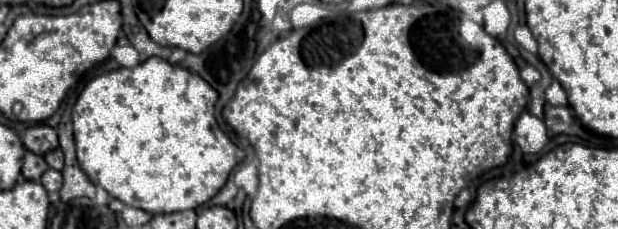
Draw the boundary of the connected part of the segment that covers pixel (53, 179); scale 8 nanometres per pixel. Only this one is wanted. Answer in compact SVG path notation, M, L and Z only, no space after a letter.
M47 169L43 173L43 177L41 177L41 183L43 183L43 187L47 191L59 191L61 185L63 185L63 175L59 171L55 171L55 169Z

